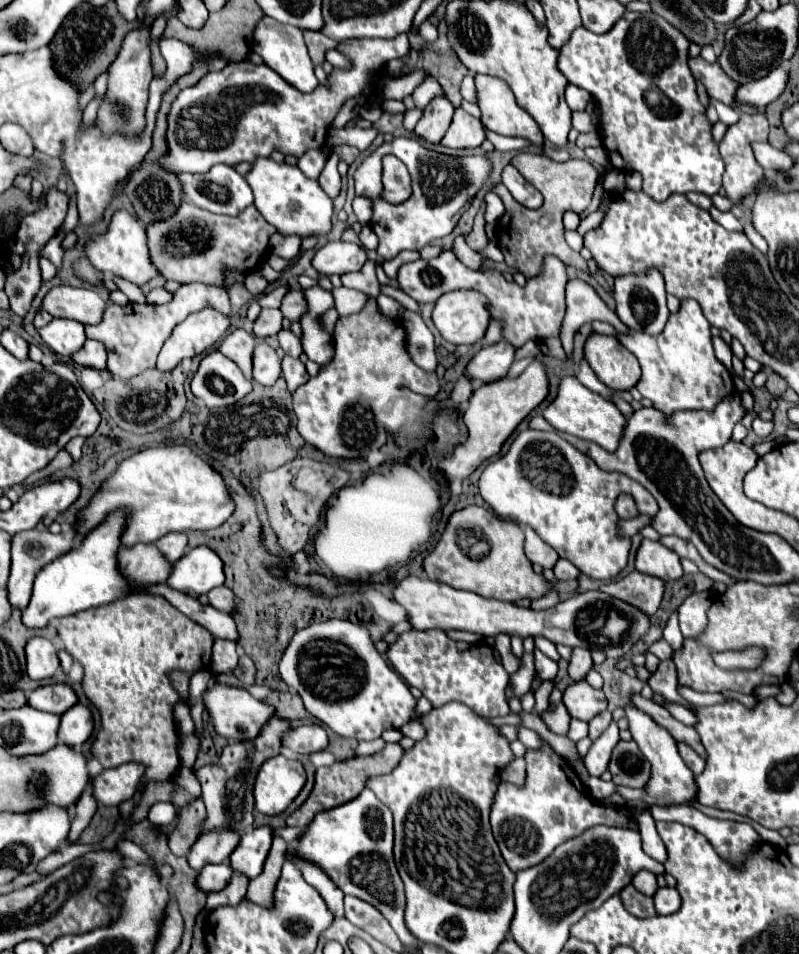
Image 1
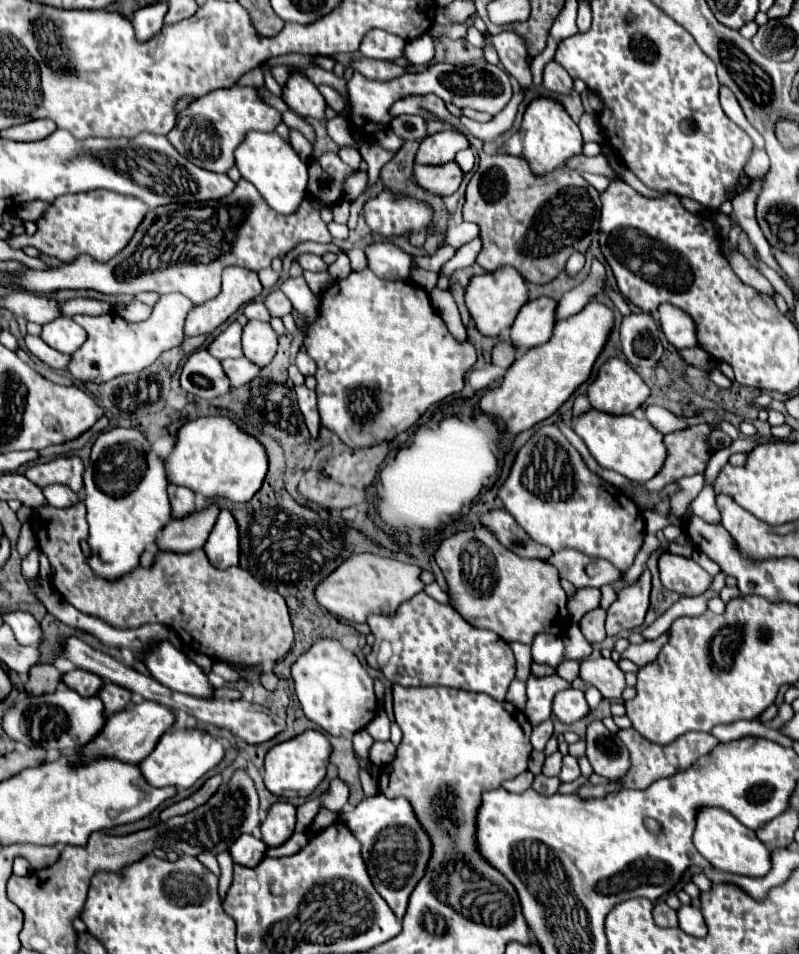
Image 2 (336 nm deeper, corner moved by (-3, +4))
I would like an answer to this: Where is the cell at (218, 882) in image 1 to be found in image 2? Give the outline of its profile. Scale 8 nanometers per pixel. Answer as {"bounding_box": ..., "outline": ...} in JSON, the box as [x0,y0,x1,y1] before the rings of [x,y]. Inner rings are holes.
{"bounding_box":[231,834,269,868],"outline":[[[243,834],[243,838],[239,838],[235,842],[235,846],[231,846],[231,856],[233,856],[233,862],[253,868],[265,858],[267,850],[269,850],[269,846],[263,840],[255,838],[251,834]]]}

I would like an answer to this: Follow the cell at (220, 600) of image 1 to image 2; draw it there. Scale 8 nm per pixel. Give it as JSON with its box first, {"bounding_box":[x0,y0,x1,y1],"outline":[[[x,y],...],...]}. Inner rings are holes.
{"bounding_box":[29,500,293,666],"outline":[[[79,500],[75,506],[59,510],[51,504],[37,506],[31,512],[29,520],[39,550],[49,558],[49,564],[53,568],[53,586],[63,594],[63,598],[73,604],[77,610],[97,616],[105,622],[109,622],[115,628],[139,628],[143,624],[165,624],[171,630],[177,632],[177,636],[183,640],[185,646],[193,646],[193,650],[207,654],[213,660],[229,660],[229,662],[243,662],[247,666],[265,666],[269,662],[277,662],[283,658],[293,644],[293,628],[287,612],[287,604],[281,594],[275,590],[269,590],[261,586],[247,570],[239,566],[231,566],[227,570],[215,568],[205,550],[191,550],[185,554],[179,552],[155,552],[155,560],[149,568],[135,568],[133,572],[119,576],[115,580],[107,580],[103,576],[97,576],[83,552],[81,552],[81,540],[87,540],[87,520],[85,520],[85,504]]]}

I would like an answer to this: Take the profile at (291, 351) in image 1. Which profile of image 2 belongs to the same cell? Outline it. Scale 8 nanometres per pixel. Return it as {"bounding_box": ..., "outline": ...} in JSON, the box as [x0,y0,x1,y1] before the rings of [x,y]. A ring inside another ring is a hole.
{"bounding_box":[295,352,317,376],"outline":[[[299,352],[299,354],[297,354],[295,364],[297,364],[297,368],[301,370],[301,374],[303,374],[303,376],[315,376],[317,366],[315,366],[315,362],[313,362],[305,352]]]}

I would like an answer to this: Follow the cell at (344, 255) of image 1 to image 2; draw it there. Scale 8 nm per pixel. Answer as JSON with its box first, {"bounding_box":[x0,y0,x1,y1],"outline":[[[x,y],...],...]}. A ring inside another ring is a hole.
{"bounding_box":[297,254,327,272],"outline":[[[301,254],[301,256],[297,258],[297,262],[299,262],[299,266],[301,266],[303,270],[309,270],[309,272],[327,272],[327,266],[323,264],[321,256]]]}

